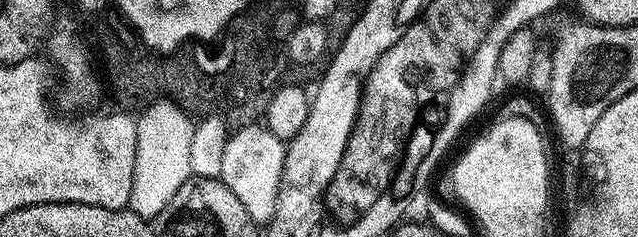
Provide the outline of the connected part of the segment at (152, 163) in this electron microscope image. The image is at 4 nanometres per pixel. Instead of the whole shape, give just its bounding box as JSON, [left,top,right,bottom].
[129,114,195,218]

